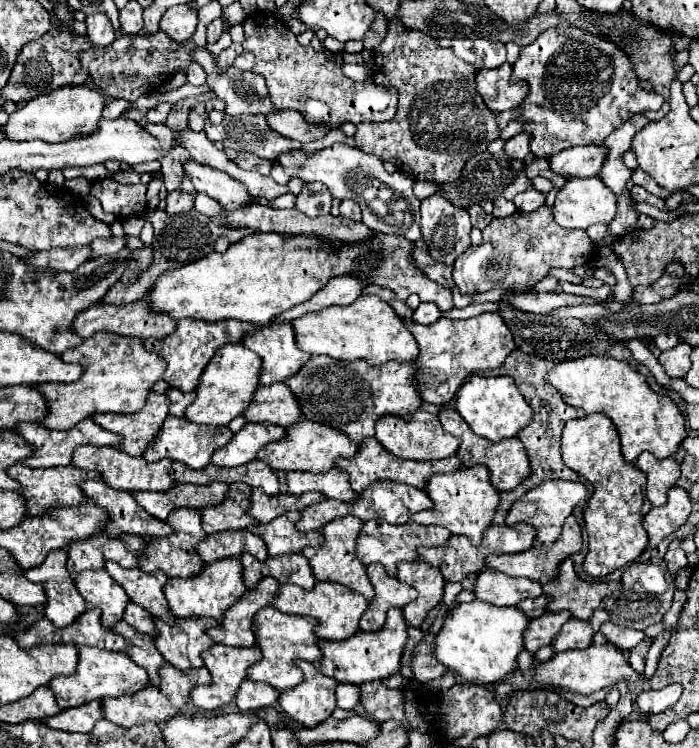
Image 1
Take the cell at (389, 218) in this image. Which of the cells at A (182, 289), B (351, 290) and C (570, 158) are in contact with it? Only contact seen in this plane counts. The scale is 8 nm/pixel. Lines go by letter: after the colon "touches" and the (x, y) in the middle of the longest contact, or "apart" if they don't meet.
A: touches (395, 236)
B: apart
C: apart

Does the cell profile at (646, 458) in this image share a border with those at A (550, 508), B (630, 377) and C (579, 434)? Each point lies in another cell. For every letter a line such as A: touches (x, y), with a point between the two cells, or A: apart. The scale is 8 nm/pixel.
A: apart
B: touches (652, 455)
C: touches (644, 475)

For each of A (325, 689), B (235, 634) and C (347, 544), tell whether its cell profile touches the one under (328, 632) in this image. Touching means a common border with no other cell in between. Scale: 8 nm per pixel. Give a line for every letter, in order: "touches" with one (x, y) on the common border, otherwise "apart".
A: apart
B: touches (274, 594)
C: touches (346, 587)

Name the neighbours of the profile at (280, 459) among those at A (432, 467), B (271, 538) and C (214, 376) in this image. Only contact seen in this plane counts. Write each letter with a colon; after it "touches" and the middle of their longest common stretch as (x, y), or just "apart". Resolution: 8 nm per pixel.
A: touches (346, 457)
B: apart
C: apart

